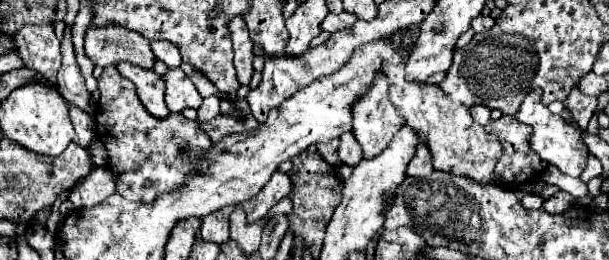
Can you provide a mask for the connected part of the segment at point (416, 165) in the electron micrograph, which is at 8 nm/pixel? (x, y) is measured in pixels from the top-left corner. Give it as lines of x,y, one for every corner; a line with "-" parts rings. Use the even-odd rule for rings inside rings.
420,141
418,143
418,149
416,149
416,155
410,161
410,165
408,165
406,175
410,175
410,177
426,177
432,171
434,169
432,169
432,161
430,161
430,151
426,149
426,143

